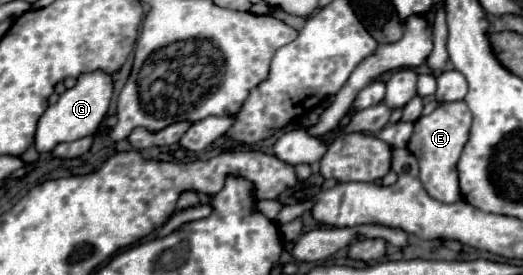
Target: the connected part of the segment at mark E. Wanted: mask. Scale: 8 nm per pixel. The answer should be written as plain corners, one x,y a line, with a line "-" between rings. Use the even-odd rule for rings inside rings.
463,100
457,102
445,102
437,110
433,110
427,116
421,116
415,122
413,138
409,140
409,150
415,152
421,168
421,182
429,196
433,196
439,202
457,202
461,198
459,192
459,174
457,174
457,162
459,154
463,152
463,146
467,144
471,130
471,112

